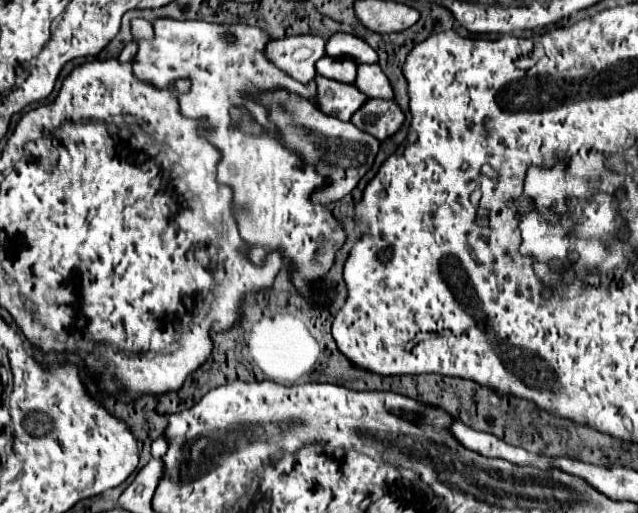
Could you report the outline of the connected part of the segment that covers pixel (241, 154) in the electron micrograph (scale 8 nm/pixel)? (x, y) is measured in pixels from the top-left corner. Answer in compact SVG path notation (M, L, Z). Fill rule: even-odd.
M171 17L157 19L153 21L153 39L139 39L137 41L137 55L133 57L133 73L139 79L145 79L147 83L153 83L153 87L165 87L169 89L177 79L189 79L191 89L185 95L179 95L179 111L183 117L191 117L199 121L199 127L211 127L209 133L203 137L213 143L221 151L221 161L219 161L219 171L217 171L217 181L221 185L231 187L233 191L233 203L236 213L238 228L242 239L247 245L241 249L247 259L253 265L263 265L265 257L273 251L281 251L281 257L291 265L291 283L297 289L297 293L309 303L317 307L329 307L333 303L331 295L323 287L323 283L329 279L329 271L335 263L335 253L337 249L343 247L347 233L343 225L333 217L331 209L327 205L319 205L311 201L311 195L329 185L329 179L317 173L317 167L305 163L295 151L287 149L281 145L277 127L269 123L269 113L267 107L255 101L255 95L275 91L275 89L285 89L301 99L311 101L317 107L317 85L315 81L309 81L307 85L299 83L297 79L289 77L285 71L275 67L267 57L265 57L265 47L273 37L247 23L209 23L201 19L185 19L177 21ZM231 107L245 107L249 115L261 125L259 135L245 133L237 123L231 121L229 109Z

